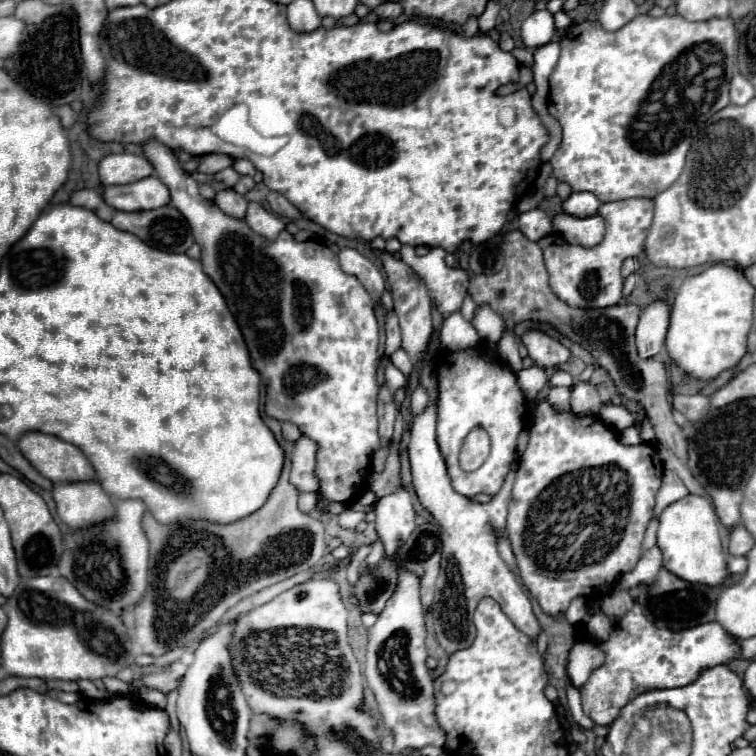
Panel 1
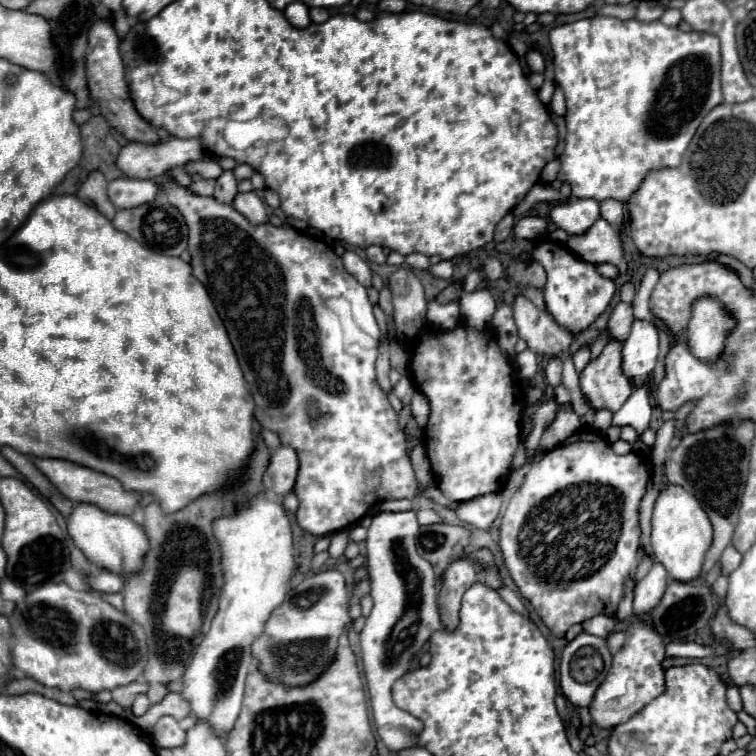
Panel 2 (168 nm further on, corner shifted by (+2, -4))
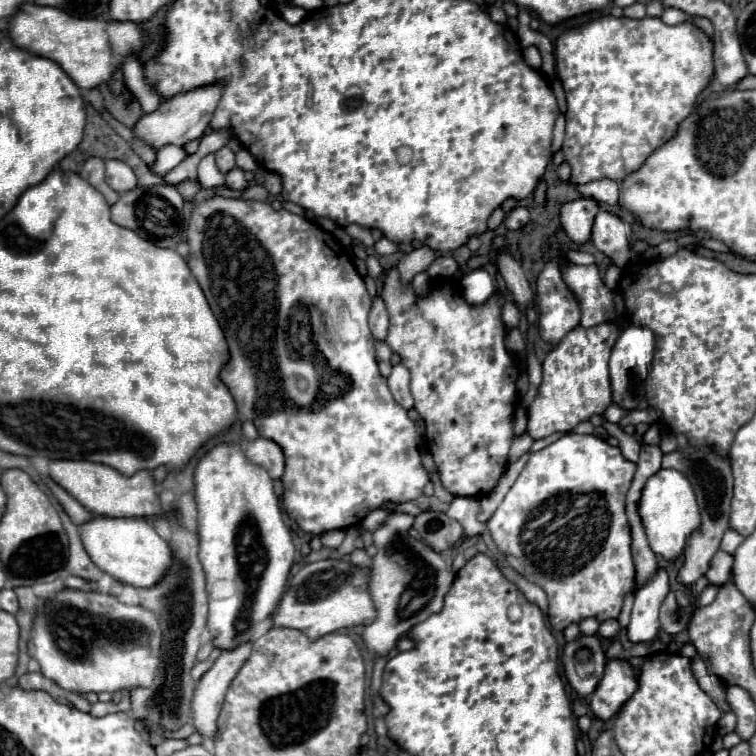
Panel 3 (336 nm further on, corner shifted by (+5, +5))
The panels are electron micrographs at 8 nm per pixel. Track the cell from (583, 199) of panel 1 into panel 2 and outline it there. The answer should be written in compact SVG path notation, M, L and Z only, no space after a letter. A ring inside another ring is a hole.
M574 197L568 203L556 205L550 217L568 235L582 235L596 223L596 219L600 219L600 205L594 199Z

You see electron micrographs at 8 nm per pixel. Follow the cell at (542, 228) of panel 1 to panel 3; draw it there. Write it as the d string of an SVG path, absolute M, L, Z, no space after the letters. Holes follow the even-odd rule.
M515 208L515 210L505 218L505 226L507 226L509 230L521 230L527 222L529 222L529 210L527 210L527 208Z

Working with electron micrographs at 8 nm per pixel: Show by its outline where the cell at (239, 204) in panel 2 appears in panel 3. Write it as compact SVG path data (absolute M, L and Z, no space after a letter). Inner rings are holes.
M233 168L233 170L225 176L225 184L227 184L231 190L237 190L237 192L243 192L243 190L249 188L249 182L245 180L241 168Z

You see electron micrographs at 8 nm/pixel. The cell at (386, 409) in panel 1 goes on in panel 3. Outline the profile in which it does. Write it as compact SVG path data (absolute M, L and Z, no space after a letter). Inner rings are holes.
M377 296L373 300L371 312L369 312L369 328L373 332L375 342L381 342L387 336L387 326L389 326L389 318L387 318L387 308L385 302Z

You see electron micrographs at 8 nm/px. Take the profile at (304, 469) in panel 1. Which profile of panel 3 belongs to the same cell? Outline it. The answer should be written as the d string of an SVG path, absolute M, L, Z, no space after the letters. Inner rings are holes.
M257 438L245 444L245 456L253 464L261 464L273 476L273 480L279 480L285 472L285 456L279 444L267 438Z

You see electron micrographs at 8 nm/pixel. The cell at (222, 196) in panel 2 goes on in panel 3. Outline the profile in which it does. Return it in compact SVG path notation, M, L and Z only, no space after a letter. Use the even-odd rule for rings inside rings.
M221 148L215 152L217 156L217 168L221 174L227 174L229 170L235 168L235 154L229 148Z

